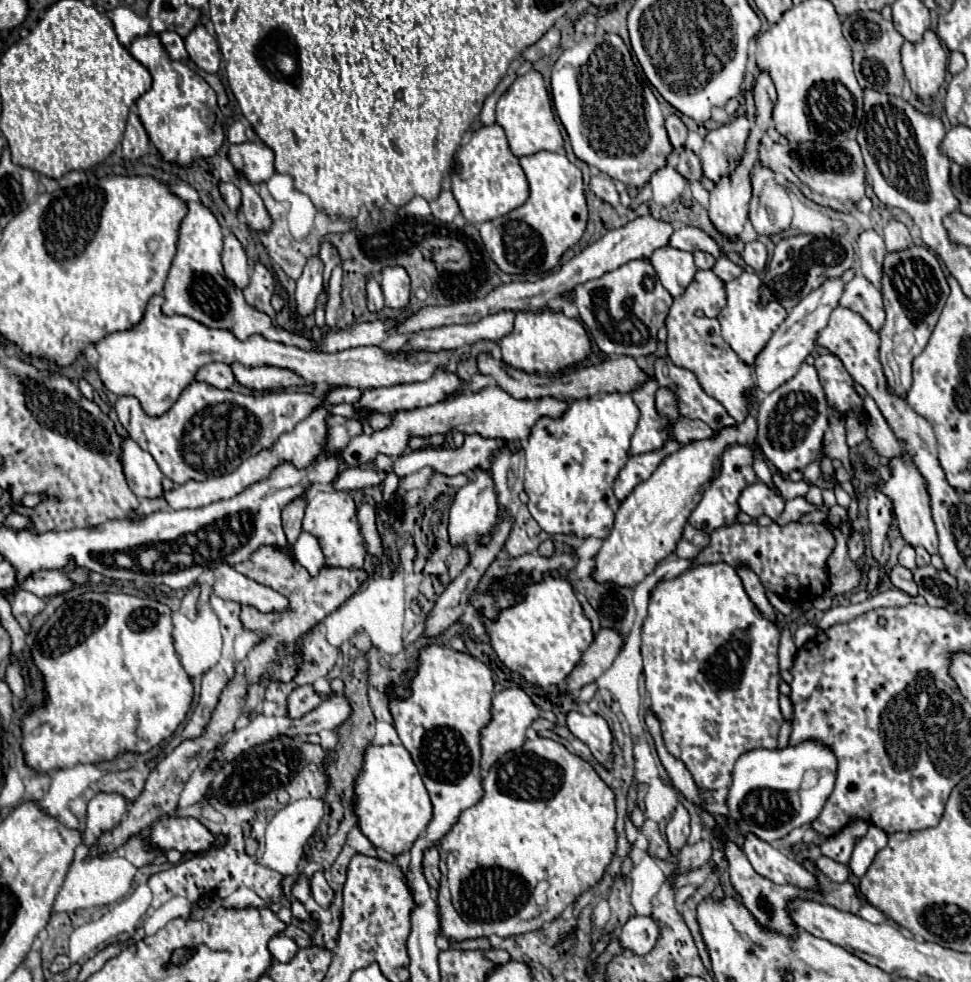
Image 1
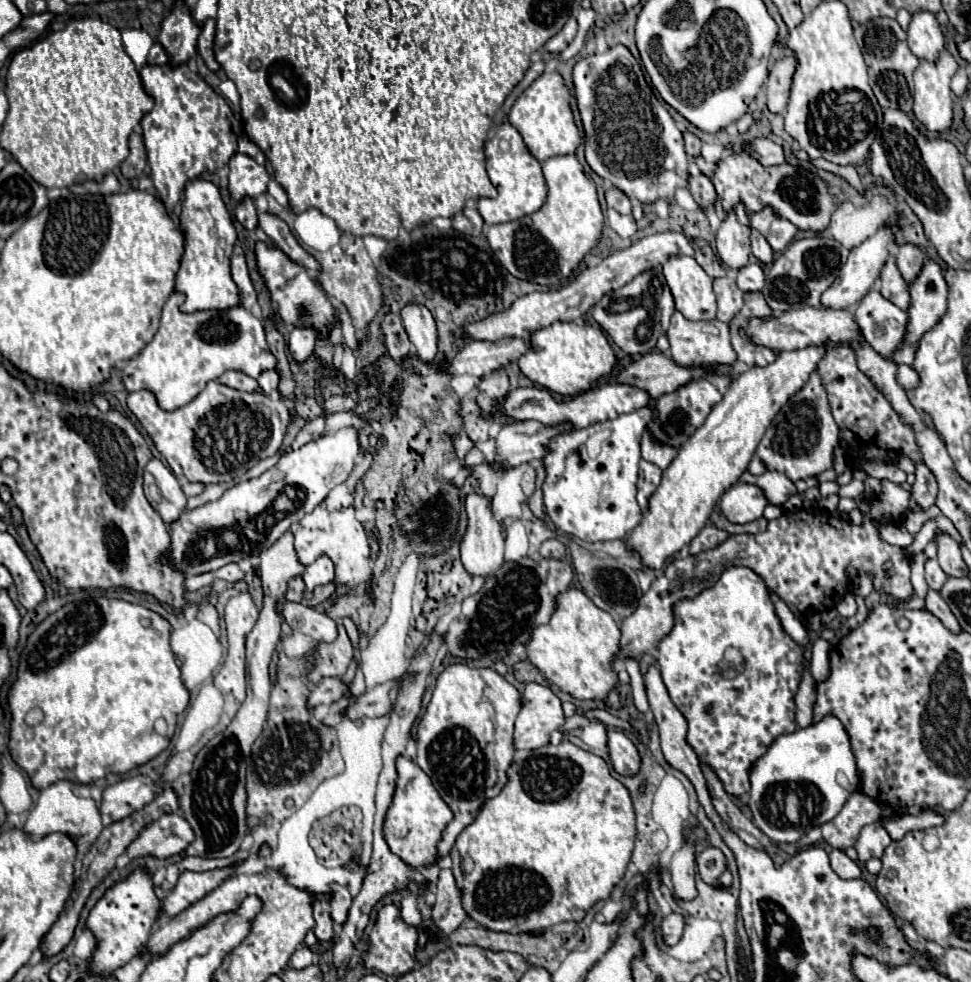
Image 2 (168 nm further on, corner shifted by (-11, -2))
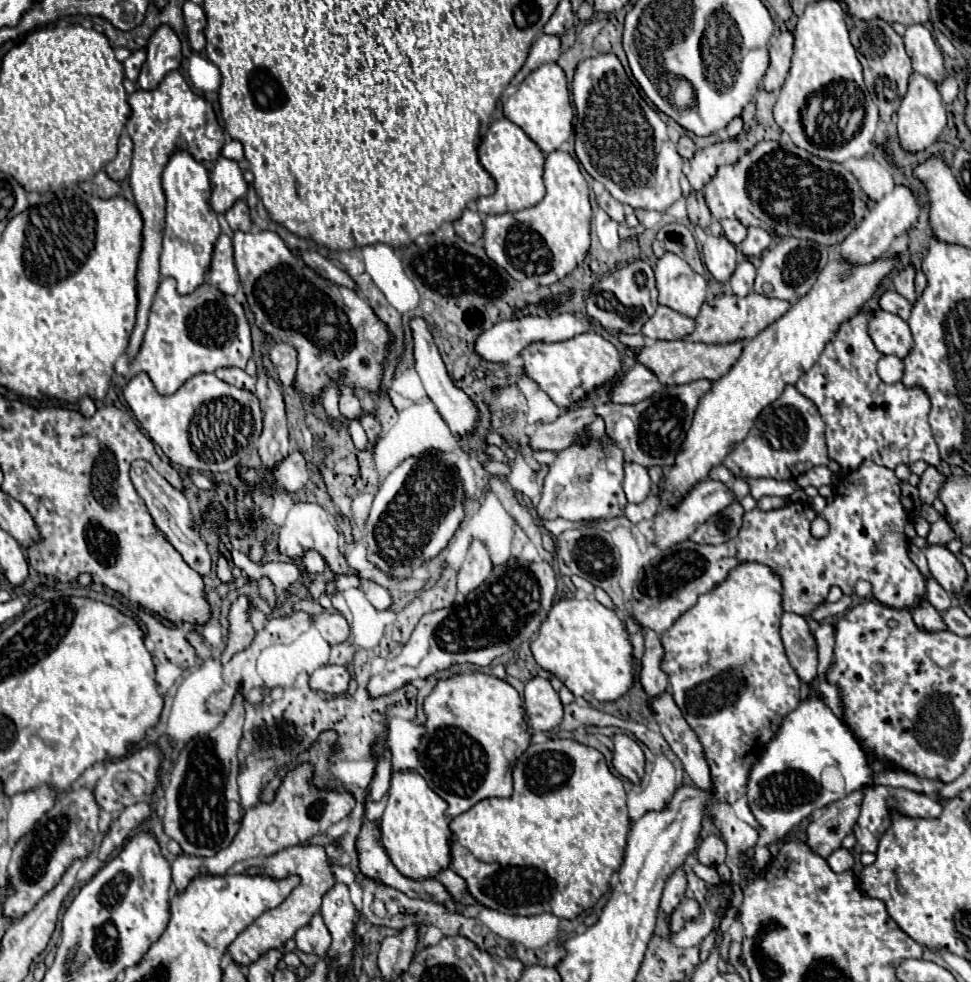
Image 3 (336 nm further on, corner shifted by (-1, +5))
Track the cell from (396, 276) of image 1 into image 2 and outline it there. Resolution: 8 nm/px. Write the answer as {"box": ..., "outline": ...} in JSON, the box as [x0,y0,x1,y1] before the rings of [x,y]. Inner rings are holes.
{"box":[400,303,438,363],"outline":[[[408,303],[400,315],[416,355],[424,363],[432,363],[438,353],[438,331],[432,313],[422,305]]]}

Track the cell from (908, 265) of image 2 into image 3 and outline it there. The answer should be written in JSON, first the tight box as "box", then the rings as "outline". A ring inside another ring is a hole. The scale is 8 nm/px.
{"box":[894,264,918,302],"outline":[[[906,264],[900,272],[896,272],[894,276],[894,286],[900,294],[904,294],[904,298],[908,298],[910,302],[914,302],[918,296],[914,292],[914,268],[912,264]]]}

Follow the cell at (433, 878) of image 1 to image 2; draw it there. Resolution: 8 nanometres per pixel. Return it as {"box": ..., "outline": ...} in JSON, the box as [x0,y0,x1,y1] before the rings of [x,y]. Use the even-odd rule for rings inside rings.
{"box":[432,869,468,935],"outline":[[[450,869],[440,871],[440,881],[436,885],[436,905],[432,909],[432,925],[450,935],[454,929],[462,925],[462,921],[468,917],[466,911],[462,909],[462,895],[460,889],[456,887],[454,875]]]}

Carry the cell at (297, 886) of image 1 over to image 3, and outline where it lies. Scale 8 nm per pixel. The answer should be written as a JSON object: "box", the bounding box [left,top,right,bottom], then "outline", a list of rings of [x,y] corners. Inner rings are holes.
{"box":[294,914,332,956],"outline":[[[314,914],[312,920],[304,928],[300,928],[296,932],[294,940],[296,940],[298,950],[314,952],[318,956],[324,956],[328,952],[328,948],[330,948],[330,942],[332,942],[330,932],[324,926],[324,920],[322,920],[320,914]]]}

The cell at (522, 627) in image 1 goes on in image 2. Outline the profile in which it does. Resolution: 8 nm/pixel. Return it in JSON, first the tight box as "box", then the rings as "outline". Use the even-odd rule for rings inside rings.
{"box":[526,589,620,701],"outline":[[[580,589],[560,593],[550,623],[534,629],[526,651],[530,663],[534,663],[548,681],[576,699],[604,701],[618,685],[614,661],[620,653],[620,629],[610,613],[596,607]]]}

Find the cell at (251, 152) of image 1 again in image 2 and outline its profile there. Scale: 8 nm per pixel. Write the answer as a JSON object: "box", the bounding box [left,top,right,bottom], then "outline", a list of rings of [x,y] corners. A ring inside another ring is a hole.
{"box":[228,153,270,201],"outline":[[[236,153],[230,163],[228,173],[228,191],[232,199],[242,201],[244,197],[256,199],[258,195],[266,193],[266,185],[270,181],[270,173],[266,167],[258,165],[252,157],[244,153]]]}

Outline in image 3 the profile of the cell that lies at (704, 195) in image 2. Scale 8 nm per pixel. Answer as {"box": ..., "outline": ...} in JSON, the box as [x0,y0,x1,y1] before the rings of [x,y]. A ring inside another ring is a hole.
{"box":[686,190,710,226],"outline":[[[692,190],[688,196],[686,196],[686,202],[688,202],[688,216],[694,224],[700,224],[700,226],[708,226],[710,224],[710,210],[704,202],[704,196],[700,190]]]}

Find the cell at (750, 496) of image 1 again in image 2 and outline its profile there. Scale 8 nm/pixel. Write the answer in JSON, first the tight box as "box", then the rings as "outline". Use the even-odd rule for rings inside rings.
{"box":[716,483,768,523],"outline":[[[734,483],[726,489],[716,505],[716,509],[730,521],[730,523],[750,523],[762,517],[764,507],[768,505],[762,489],[746,483]]]}

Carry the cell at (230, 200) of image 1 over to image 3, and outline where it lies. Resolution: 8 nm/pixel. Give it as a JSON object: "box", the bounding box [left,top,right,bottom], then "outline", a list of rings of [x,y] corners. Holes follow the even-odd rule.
{"box":[226,200,252,232],"outline":[[[238,200],[226,214],[226,220],[230,224],[232,230],[242,230],[242,232],[250,232],[252,220],[250,220],[250,208],[244,200]]]}

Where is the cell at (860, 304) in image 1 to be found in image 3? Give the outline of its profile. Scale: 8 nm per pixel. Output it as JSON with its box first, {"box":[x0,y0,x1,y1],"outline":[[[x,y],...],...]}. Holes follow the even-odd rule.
{"box":[868,308,912,358],"outline":[[[874,308],[870,312],[868,334],[876,350],[882,354],[894,354],[898,358],[904,358],[908,350],[912,350],[912,334],[908,322],[882,308]]]}

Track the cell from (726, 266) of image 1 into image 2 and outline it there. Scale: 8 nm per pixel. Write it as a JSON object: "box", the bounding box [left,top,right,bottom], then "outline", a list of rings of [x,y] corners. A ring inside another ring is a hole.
{"box":[736,263,764,293],"outline":[[[758,263],[746,265],[744,269],[738,271],[736,283],[738,283],[738,287],[740,287],[744,293],[762,291],[762,287],[764,287],[764,271],[762,271],[762,267],[760,267]]]}

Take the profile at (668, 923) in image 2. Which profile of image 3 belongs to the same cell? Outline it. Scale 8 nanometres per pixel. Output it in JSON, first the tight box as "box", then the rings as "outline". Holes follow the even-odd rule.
{"box":[668,900,700,932],"outline":[[[682,900],[682,902],[676,906],[676,910],[668,916],[670,932],[680,932],[682,926],[684,926],[688,920],[696,918],[698,914],[700,914],[698,902],[694,902],[694,900]]]}

